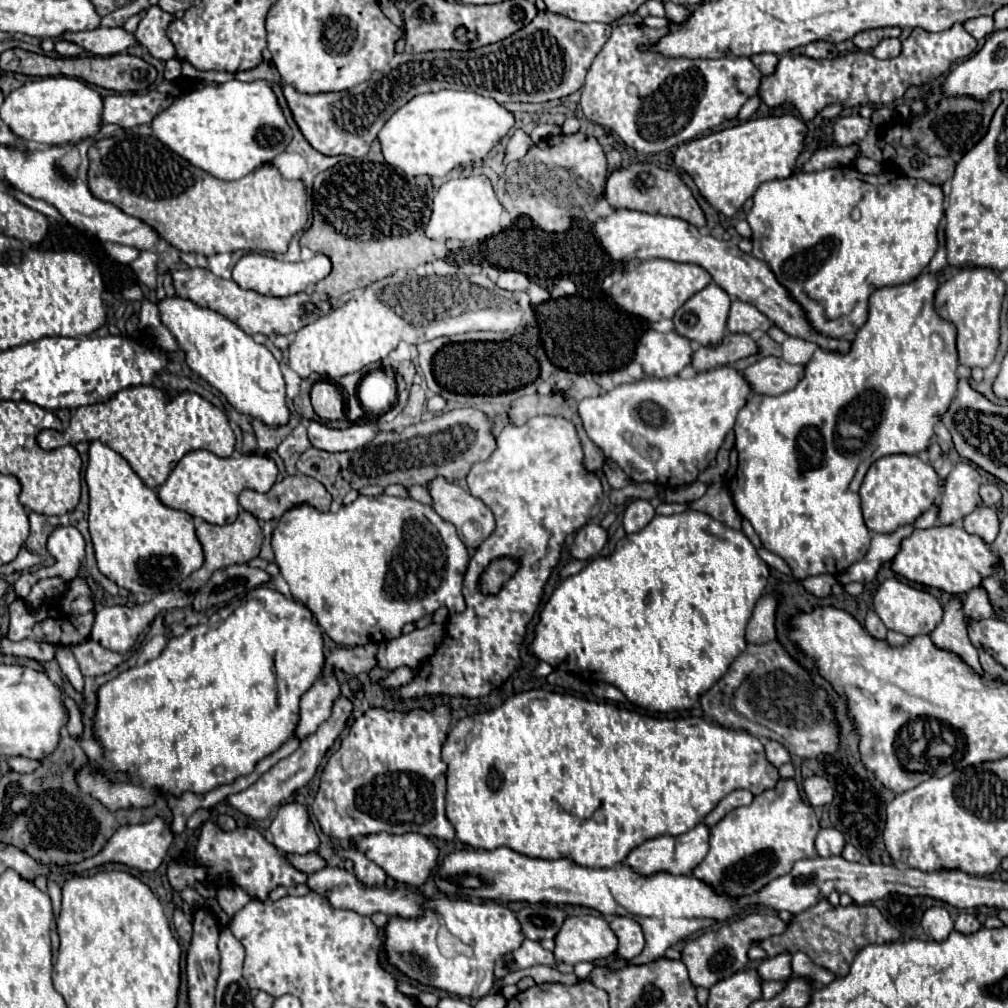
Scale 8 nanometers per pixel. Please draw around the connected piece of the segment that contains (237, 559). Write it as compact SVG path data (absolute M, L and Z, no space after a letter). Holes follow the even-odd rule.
M240 511L238 519L234 523L222 525L222 527L210 525L206 521L198 521L196 523L196 535L204 547L204 565L180 583L180 589L186 593L196 593L200 587L204 587L204 583L208 583L212 573L218 569L224 569L224 567L236 565L236 563L252 561L254 557L258 557L260 547L262 547L262 529L260 529L258 521L254 519L254 515L248 511ZM254 545L256 545L256 553L254 553Z

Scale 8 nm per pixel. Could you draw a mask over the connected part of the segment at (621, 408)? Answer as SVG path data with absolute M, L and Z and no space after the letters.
M716 367L712 371L694 375L692 379L646 377L636 383L618 385L608 393L580 401L578 411L592 443L600 447L604 457L614 461L634 483L648 481L656 485L676 487L696 481L700 471L704 471L710 465L710 461L716 459L716 453L726 433L734 427L736 415L744 407L748 395L750 385L736 369Z

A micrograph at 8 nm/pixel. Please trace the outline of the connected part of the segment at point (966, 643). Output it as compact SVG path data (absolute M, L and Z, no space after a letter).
M954 597L950 605L944 609L944 619L930 633L930 637L936 647L944 651L952 651L954 655L960 655L960 659L964 659L968 667L972 667L978 675L984 675L984 669L980 667L980 661L978 661L978 651L968 639L966 623L962 619L962 603L958 597Z

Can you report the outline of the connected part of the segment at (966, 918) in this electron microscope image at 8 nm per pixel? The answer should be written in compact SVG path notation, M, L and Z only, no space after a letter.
M960 911L958 919L956 919L956 923L954 923L954 929L960 931L960 933L964 933L964 935L972 935L972 933L976 933L980 927L982 927L980 921L978 921L972 913L966 913L966 911Z

